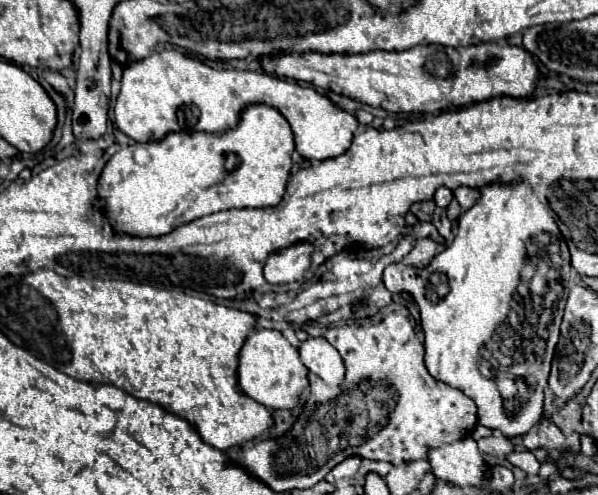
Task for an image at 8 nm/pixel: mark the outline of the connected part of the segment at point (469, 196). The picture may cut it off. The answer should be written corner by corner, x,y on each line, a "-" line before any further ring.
460,186
460,188
456,188
456,190
454,190
454,198
458,200
458,204
460,204
462,208
468,208
468,206
472,206
472,204
480,198
480,190

